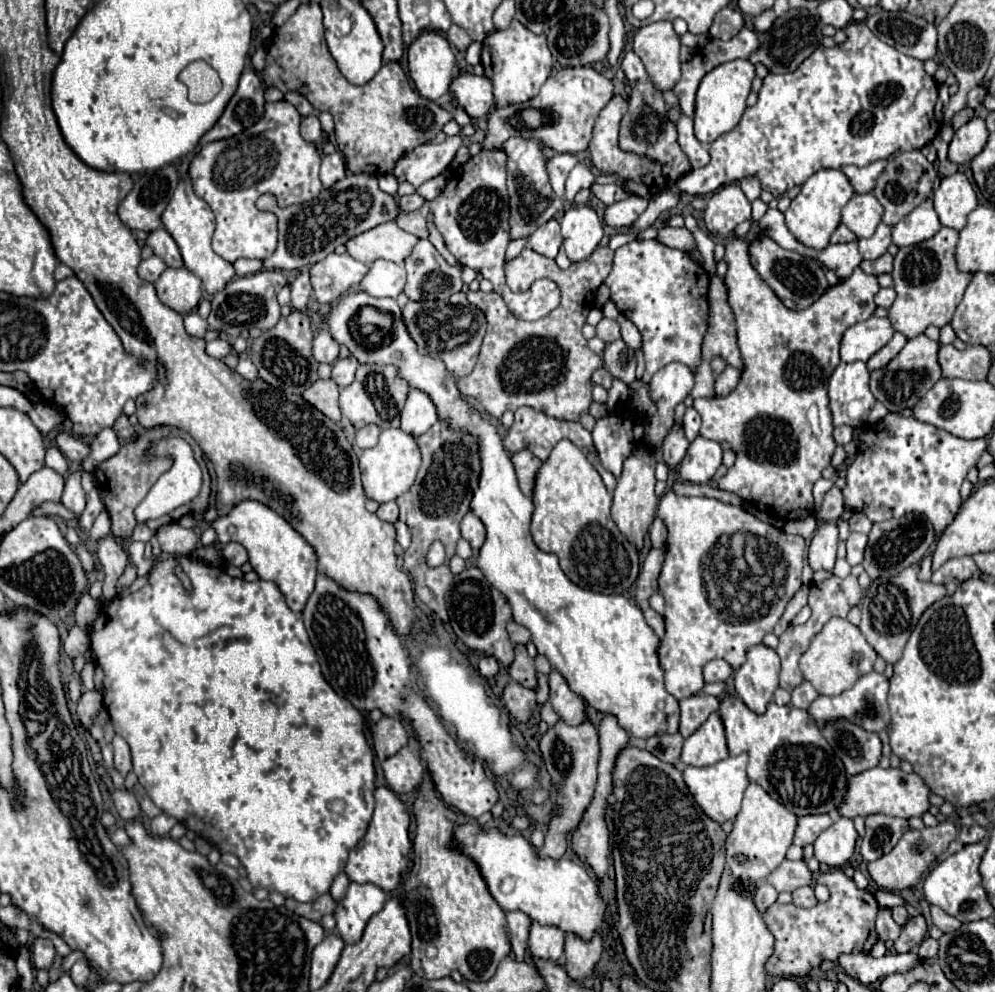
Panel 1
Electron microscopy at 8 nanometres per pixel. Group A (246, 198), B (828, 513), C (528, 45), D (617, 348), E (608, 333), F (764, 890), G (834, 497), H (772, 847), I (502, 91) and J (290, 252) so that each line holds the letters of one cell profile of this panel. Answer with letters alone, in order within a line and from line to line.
A
B G
C I
D
E
F
H
J

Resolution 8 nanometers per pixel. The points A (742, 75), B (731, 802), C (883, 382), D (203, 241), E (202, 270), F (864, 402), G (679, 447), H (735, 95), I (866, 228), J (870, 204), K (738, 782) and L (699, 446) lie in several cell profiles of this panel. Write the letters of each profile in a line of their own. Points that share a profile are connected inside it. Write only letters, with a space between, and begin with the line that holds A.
A H
B K
C
D E
F
G
I J
L

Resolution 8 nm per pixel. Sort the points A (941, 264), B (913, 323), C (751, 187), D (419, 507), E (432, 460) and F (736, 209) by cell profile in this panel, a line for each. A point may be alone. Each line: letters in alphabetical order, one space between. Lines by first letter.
A B
C
D E
F

